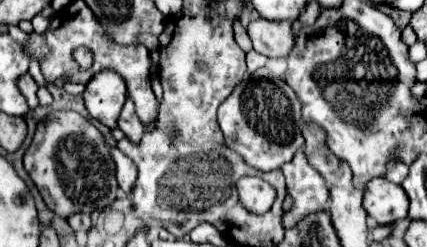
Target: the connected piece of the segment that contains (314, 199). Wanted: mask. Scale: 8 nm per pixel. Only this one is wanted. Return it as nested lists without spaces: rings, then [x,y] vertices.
[[[302,150],[296,152],[294,158],[282,166],[282,172],[286,176],[286,190],[294,200],[294,206],[282,218],[282,224],[284,228],[292,228],[304,216],[324,208],[328,200],[328,188],[324,186],[324,178],[308,164]]]

